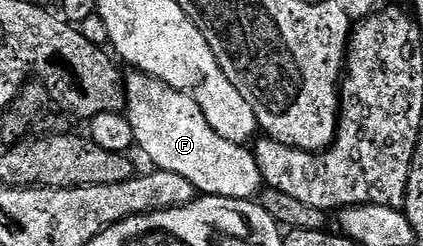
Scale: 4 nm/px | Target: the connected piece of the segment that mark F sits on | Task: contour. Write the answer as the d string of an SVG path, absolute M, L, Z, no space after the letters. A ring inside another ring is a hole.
M130 71L124 77L126 83L125 115L132 123L134 144L151 162L155 169L172 171L182 178L188 179L199 194L208 197L227 197L248 201L257 198L264 188L260 175L260 167L256 163L253 152L246 145L232 143L232 139L224 139L224 135L216 135L212 127L208 127L208 119L204 119L204 111L188 95L168 87L160 79L150 77L146 73Z

